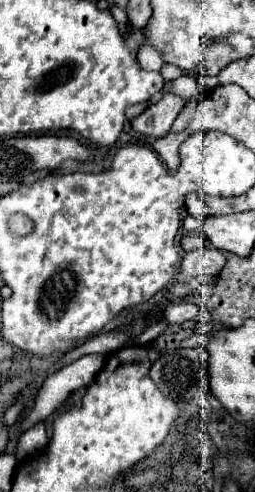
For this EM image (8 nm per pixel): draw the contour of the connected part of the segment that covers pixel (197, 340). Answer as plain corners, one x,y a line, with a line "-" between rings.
193,333
189,338
181,343
180,348
206,347
208,341
208,337
205,337
205,335

